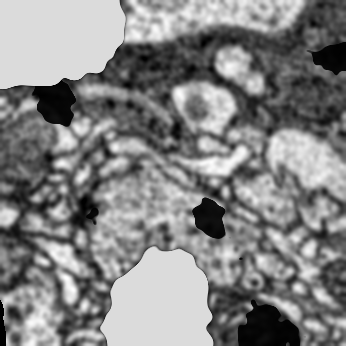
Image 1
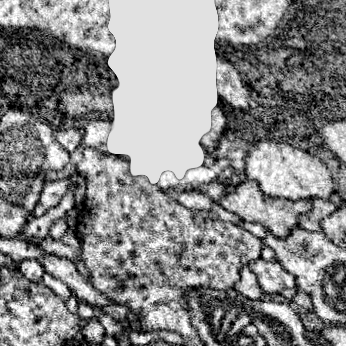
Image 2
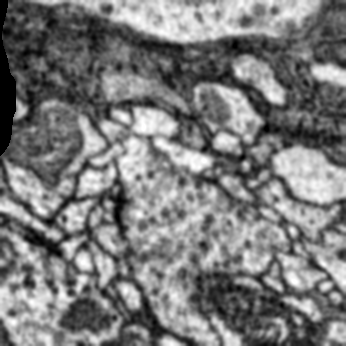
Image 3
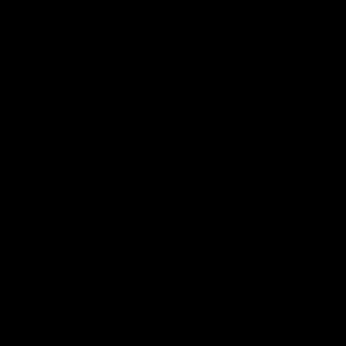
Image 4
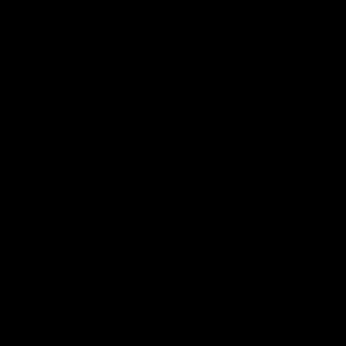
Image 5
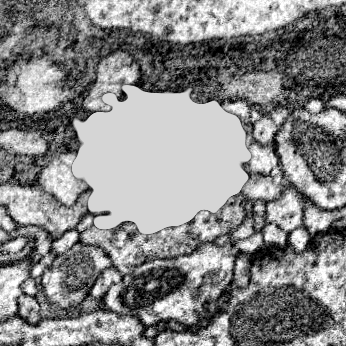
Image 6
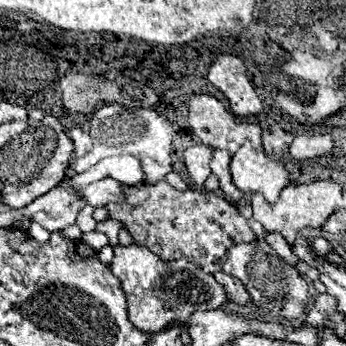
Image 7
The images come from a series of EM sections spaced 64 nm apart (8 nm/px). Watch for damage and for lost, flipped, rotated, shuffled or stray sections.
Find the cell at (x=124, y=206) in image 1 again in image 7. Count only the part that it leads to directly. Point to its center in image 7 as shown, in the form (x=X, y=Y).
(x=200, y=226)

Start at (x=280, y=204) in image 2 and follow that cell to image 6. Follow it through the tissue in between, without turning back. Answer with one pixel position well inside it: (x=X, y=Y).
(x=28, y=205)

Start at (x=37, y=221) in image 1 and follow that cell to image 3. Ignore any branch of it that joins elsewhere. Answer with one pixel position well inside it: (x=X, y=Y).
(x=109, y=237)

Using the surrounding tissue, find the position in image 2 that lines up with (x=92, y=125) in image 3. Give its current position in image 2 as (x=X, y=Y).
(x=51, y=137)

